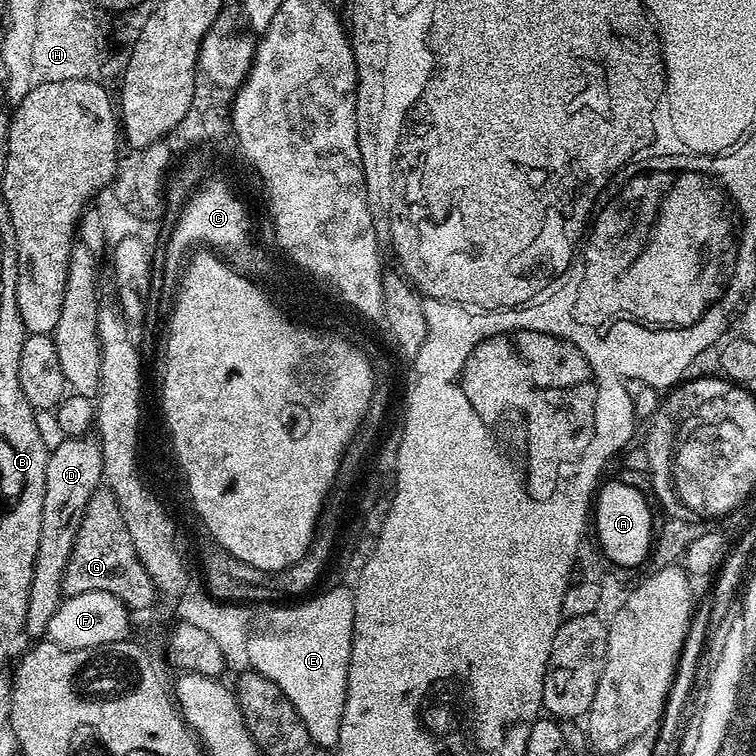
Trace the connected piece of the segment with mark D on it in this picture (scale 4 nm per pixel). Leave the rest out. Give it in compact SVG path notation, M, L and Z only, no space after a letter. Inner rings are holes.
M90 434L67 437L49 451L46 466L42 504L42 530L39 536L39 550L35 558L30 598L27 600L27 616L24 632L29 628L43 628L48 631L50 618L63 599L61 582L65 566L69 562L77 528L89 498L102 482L102 454L99 439Z

